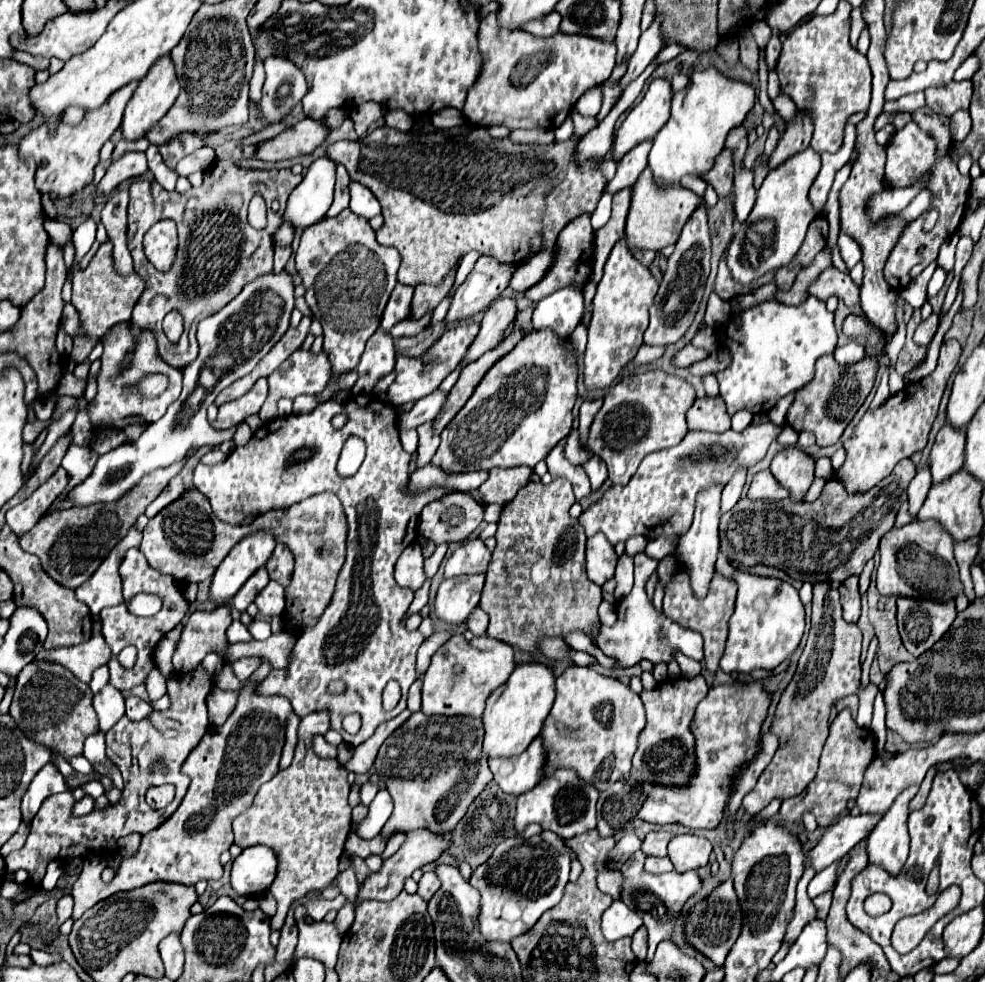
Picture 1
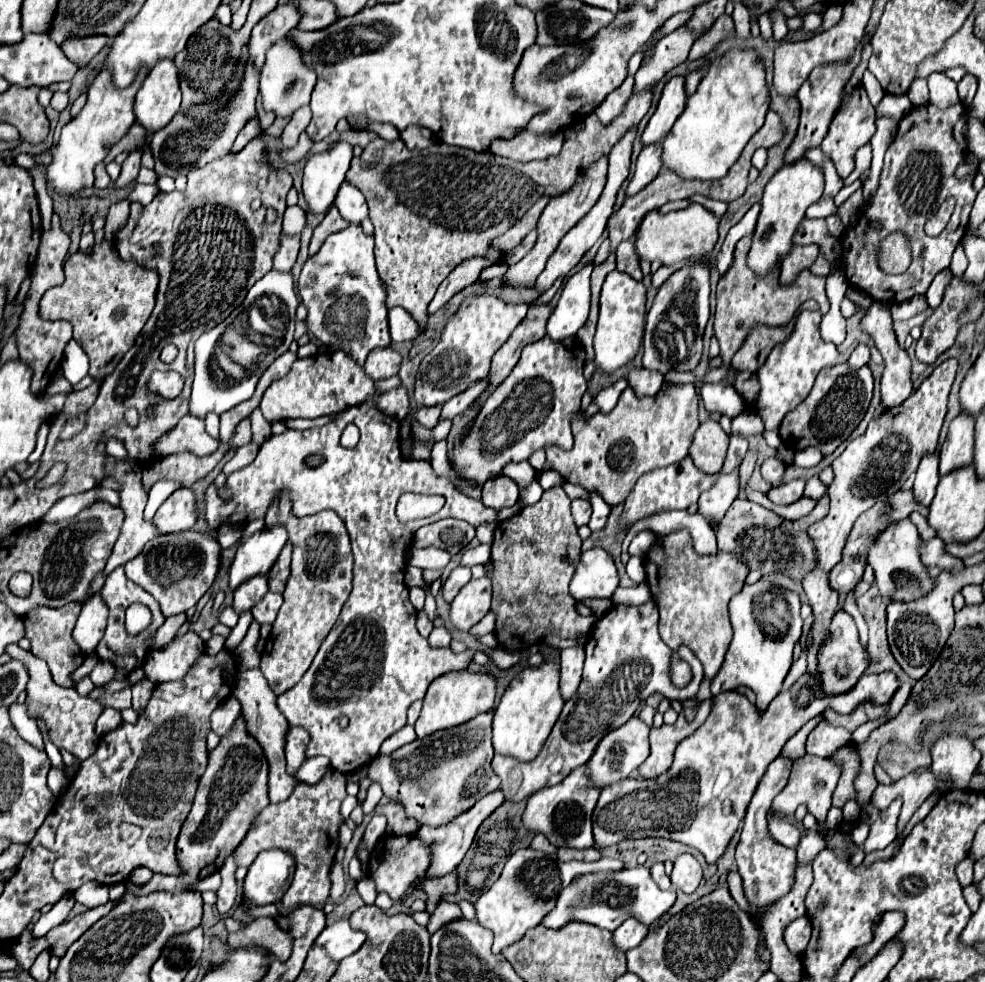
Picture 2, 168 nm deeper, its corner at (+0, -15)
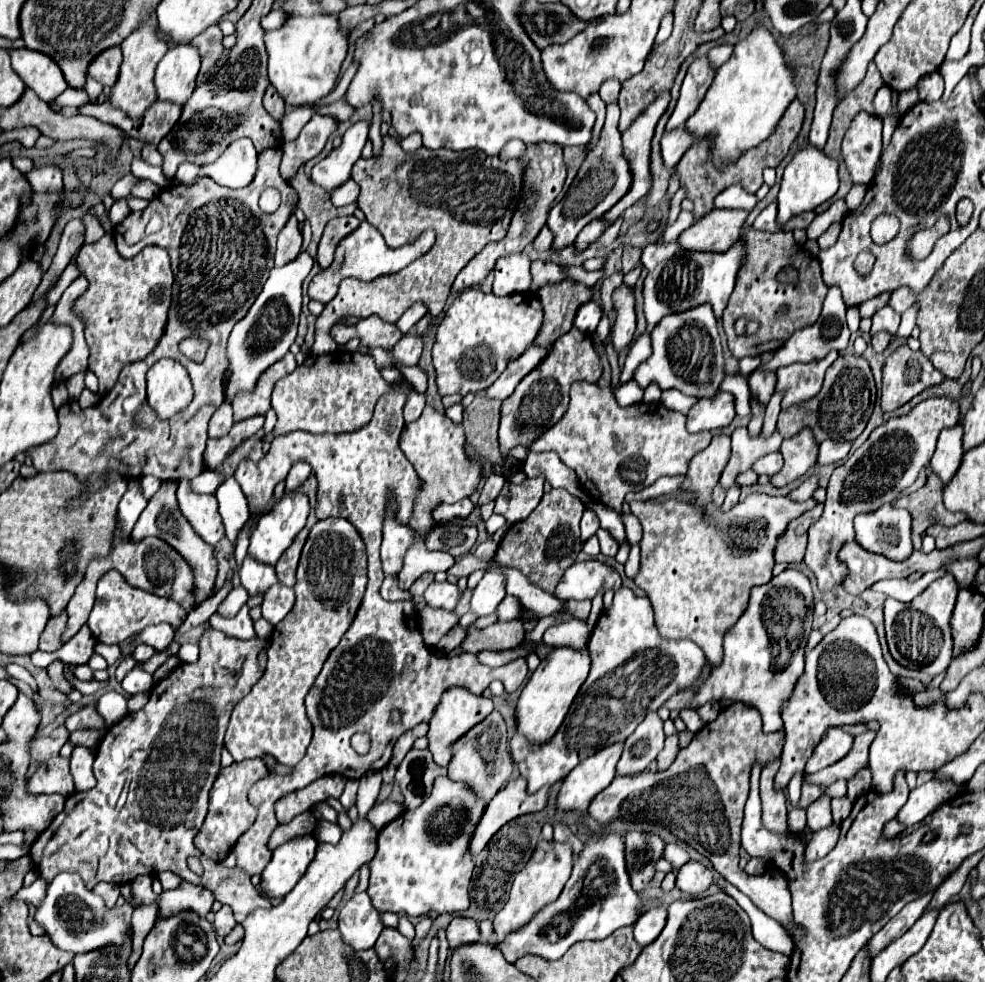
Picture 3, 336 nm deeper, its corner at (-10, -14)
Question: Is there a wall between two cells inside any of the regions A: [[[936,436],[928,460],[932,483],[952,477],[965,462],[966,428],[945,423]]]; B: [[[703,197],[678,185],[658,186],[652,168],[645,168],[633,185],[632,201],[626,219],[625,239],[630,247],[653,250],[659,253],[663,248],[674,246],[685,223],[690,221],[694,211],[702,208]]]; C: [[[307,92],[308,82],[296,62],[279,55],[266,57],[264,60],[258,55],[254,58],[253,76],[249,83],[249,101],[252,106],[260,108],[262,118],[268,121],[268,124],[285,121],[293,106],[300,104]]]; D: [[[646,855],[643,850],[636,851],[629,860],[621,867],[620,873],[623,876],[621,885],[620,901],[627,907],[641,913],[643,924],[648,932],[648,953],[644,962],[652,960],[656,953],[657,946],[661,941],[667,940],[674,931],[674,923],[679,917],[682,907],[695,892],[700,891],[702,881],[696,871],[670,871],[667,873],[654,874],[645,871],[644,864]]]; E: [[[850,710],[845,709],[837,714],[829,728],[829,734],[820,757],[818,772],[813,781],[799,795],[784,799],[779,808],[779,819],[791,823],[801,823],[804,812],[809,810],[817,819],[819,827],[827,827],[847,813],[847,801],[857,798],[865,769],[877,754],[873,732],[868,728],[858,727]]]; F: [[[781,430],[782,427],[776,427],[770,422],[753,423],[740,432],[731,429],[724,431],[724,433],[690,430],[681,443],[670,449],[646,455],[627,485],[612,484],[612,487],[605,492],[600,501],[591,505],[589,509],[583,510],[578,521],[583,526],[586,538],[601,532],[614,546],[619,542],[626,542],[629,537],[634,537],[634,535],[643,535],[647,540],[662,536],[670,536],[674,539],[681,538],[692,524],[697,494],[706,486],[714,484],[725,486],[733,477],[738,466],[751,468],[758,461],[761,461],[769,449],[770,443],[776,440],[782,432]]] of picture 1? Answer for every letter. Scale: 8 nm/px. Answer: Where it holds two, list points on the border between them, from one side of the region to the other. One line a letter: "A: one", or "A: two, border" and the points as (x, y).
A: one
B: one
C: two, border (263, 60), (262, 70), (265, 77), (258, 105)
D: one
E: one
F: one

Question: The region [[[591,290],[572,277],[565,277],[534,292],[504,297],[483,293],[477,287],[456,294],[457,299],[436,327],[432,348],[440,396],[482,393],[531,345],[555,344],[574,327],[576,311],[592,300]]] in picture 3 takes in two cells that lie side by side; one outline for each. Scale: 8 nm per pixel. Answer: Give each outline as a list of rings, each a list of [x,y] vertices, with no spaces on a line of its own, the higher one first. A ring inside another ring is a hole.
[[[565,277],[559,283],[545,285],[536,290],[544,310],[544,319],[534,344],[555,344],[574,327],[576,311],[592,300],[593,291],[587,285]]]
[[[477,287],[462,290],[438,324],[432,348],[440,396],[482,393],[491,387],[507,366],[534,345],[544,319],[538,293],[515,293],[504,297],[483,293]]]

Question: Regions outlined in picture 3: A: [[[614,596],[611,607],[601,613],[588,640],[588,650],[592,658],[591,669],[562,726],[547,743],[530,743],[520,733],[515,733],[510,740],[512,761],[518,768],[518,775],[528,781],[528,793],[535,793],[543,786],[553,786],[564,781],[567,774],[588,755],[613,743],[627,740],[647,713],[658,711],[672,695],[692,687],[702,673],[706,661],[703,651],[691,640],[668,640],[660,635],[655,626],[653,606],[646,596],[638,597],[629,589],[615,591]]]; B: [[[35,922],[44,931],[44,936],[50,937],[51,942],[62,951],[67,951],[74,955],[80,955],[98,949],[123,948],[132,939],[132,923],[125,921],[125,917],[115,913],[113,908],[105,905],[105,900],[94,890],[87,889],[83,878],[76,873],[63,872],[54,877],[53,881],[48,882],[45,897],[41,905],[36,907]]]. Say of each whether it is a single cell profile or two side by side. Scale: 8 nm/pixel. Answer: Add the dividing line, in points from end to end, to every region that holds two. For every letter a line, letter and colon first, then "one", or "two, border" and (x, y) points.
A: one
B: one

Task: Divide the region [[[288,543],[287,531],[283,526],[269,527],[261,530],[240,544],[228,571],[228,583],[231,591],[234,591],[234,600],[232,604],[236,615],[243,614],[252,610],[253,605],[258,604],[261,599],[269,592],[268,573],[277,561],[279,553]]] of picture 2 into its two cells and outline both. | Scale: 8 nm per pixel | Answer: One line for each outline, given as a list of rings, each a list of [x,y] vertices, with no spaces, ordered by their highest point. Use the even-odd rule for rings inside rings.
[[[280,525],[261,530],[240,544],[228,571],[231,591],[255,576],[268,575],[285,543],[287,531]]]
[[[268,575],[255,576],[247,580],[234,591],[233,611],[240,615],[252,610],[253,605],[258,604],[267,592],[269,592]]]

